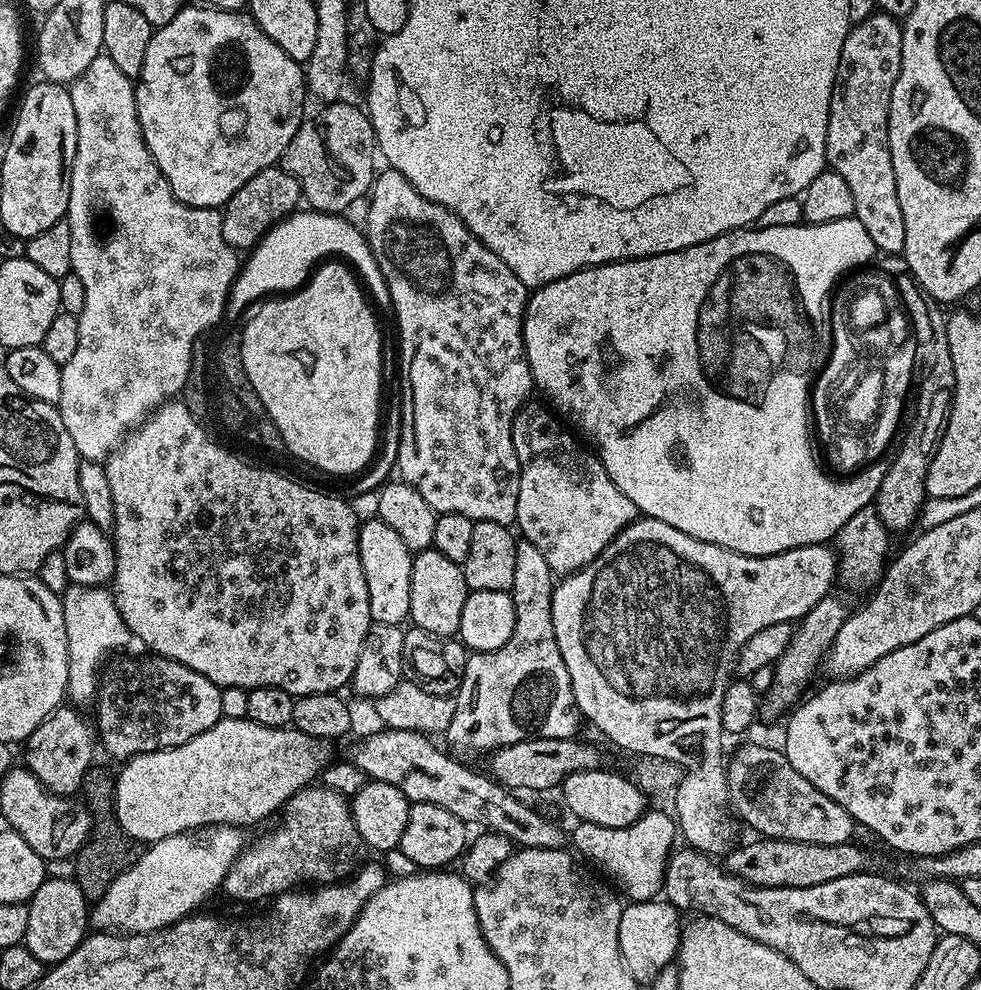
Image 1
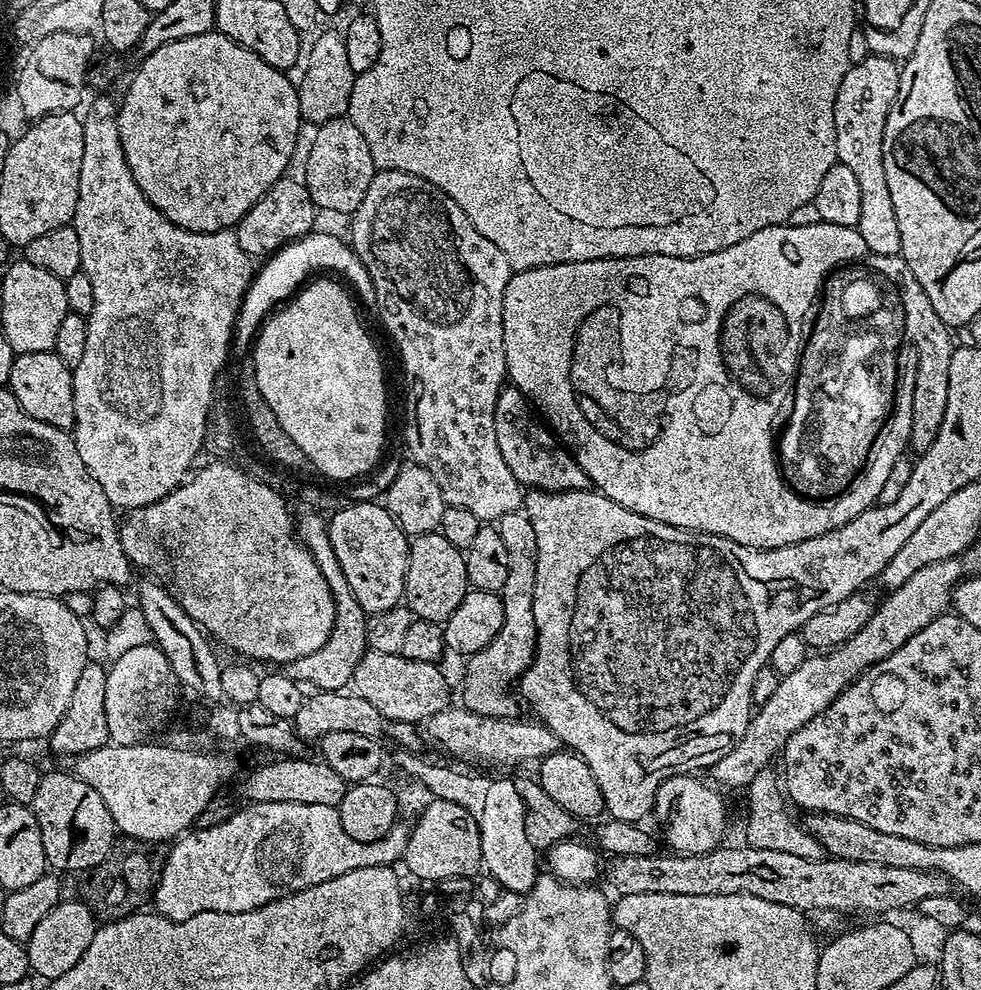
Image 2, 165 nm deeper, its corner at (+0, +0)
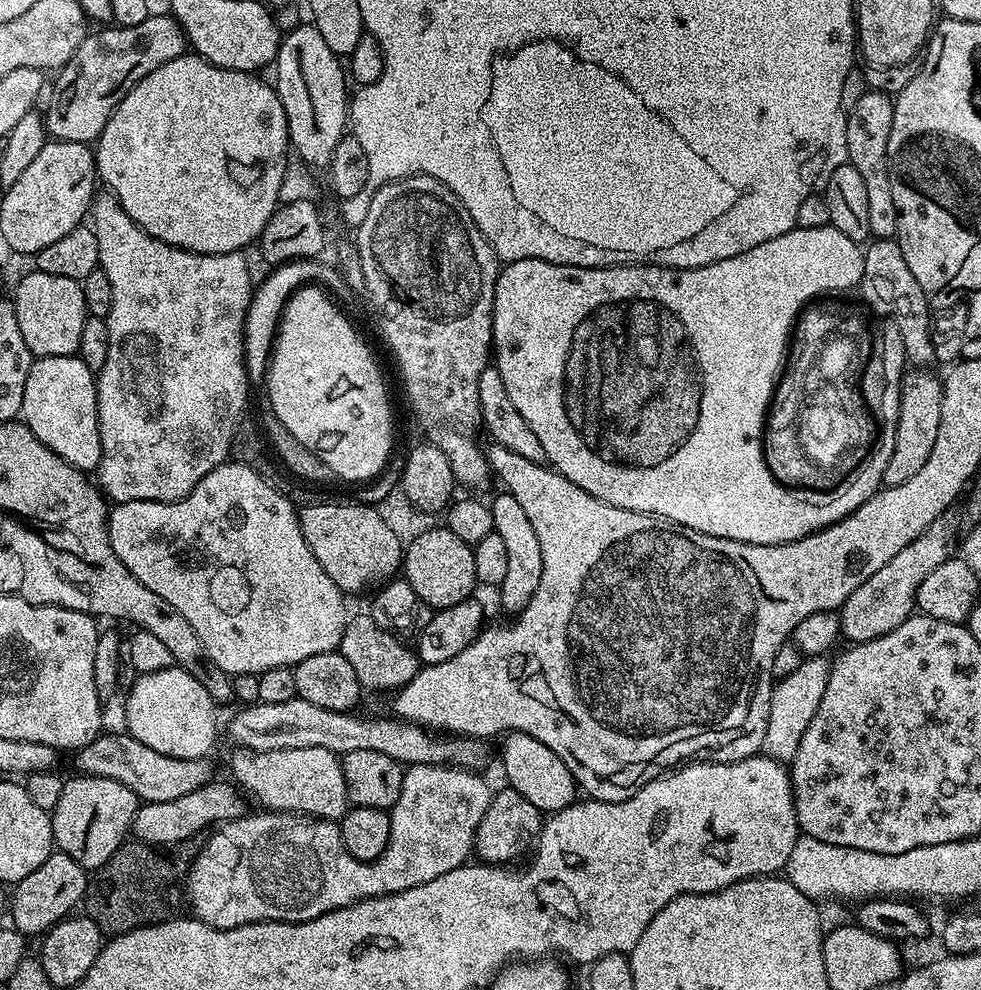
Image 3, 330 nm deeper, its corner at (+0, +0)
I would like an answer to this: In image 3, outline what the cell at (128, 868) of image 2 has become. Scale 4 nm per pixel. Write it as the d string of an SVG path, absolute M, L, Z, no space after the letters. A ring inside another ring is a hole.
M197 834L171 849L172 860L167 856L167 851L157 850L151 844L139 842L125 842L119 850L104 863L91 877L88 890L84 893L82 901L83 911L89 920L97 924L105 937L121 936L135 928L144 928L148 924L162 924L177 915L180 903L186 900L186 881L188 870L191 868L196 856L204 849L205 837Z

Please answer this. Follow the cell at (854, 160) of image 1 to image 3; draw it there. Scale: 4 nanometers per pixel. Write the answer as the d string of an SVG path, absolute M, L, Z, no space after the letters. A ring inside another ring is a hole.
M868 90L857 100L853 108L846 112L846 150L848 151L848 163L858 170L862 177L862 183L866 185L866 199L868 217L870 217L870 230L877 240L891 240L898 230L898 210L894 206L894 190L890 190L890 174L888 173L888 155L886 146L890 142L890 130L894 122L894 100L887 91Z

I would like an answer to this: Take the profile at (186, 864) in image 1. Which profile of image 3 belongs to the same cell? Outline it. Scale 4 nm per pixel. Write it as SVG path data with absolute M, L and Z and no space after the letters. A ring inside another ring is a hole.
M413 764L405 767L402 794L398 794L398 802L390 809L391 830L389 841L386 842L386 848L382 850L380 856L370 862L360 861L347 852L347 848L343 844L343 838L340 836L339 823L330 820L321 820L314 816L301 816L294 812L269 812L267 810L260 810L257 811L257 816L245 814L236 820L227 821L219 825L211 833L211 835L213 834L212 837L209 835L205 839L204 849L199 852L195 862L193 862L191 868L188 870L186 896L190 904L192 900L192 908L196 911L193 913L199 919L203 920L204 923L209 924L211 928L237 928L238 926L246 926L247 924L265 924L267 920L270 922L279 922L279 924L297 924L298 922L313 920L327 912L333 912L339 908L357 904L360 900L369 900L375 896L389 896L395 892L401 892L407 888L413 888L419 884L430 882L442 874L450 874L450 870L460 868L463 864L469 863L476 846L476 831L494 795L493 789L488 789L487 782L480 775L479 771L457 768L451 764Z

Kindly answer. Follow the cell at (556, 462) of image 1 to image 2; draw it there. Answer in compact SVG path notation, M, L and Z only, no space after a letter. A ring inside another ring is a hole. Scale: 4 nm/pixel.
M506 386L498 396L498 406L494 408L494 434L498 434L498 450L502 450L506 466L510 466L510 474L514 474L514 478L518 478L518 482L525 489L542 492L579 492L589 487L586 470L582 470L575 455L557 439L547 423L538 418L537 413L530 407L528 397L514 387Z

